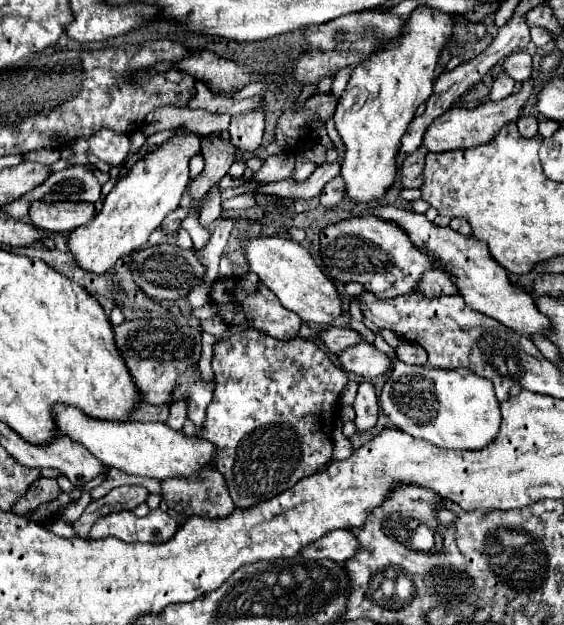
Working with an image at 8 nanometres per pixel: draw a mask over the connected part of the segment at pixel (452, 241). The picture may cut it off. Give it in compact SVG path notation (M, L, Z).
M376 206L362 214L370 214L376 218L382 218L386 222L392 222L400 226L412 238L412 244L434 258L432 268L444 270L450 280L456 284L460 296L468 302L472 310L480 310L482 314L502 322L510 330L516 330L518 334L530 336L530 334L542 334L548 328L548 318L544 318L540 312L536 312L536 304L530 294L520 294L520 290L512 290L512 284L508 282L508 272L504 272L502 266L496 266L492 262L492 256L488 254L488 248L484 248L480 242L472 242L472 238L462 236L454 232L452 228L440 228L434 222L430 222L424 214L416 214L410 210L402 210L396 206Z

